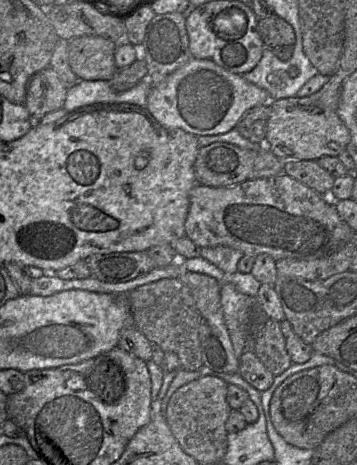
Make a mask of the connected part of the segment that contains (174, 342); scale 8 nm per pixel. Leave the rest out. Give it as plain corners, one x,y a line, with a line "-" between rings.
164,278
142,285
128,295
134,326
151,342
161,347
164,352
174,352
180,360
180,369
197,371
203,366
202,345
200,341
201,315
196,307
190,288
179,278

